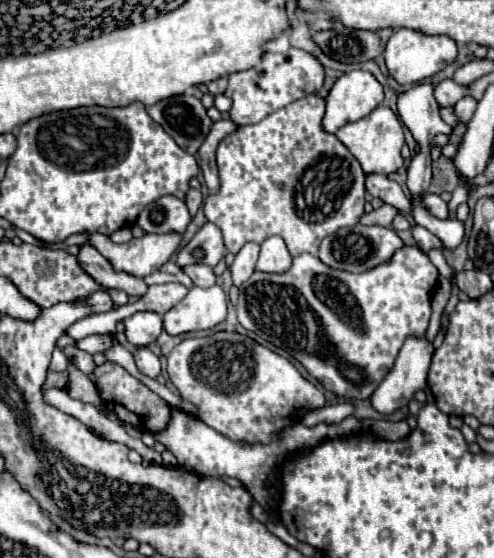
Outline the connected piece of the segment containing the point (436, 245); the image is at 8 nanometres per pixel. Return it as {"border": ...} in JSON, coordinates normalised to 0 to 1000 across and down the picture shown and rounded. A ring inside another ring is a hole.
{"border":[[[838,403],[838,432],[842,432],[842,439],[858,450],[858,453],[866,453],[870,446],[899,446],[895,443],[895,432],[879,421],[879,418],[870,418],[866,410],[858,410],[858,407],[846,407],[846,403]]]}

